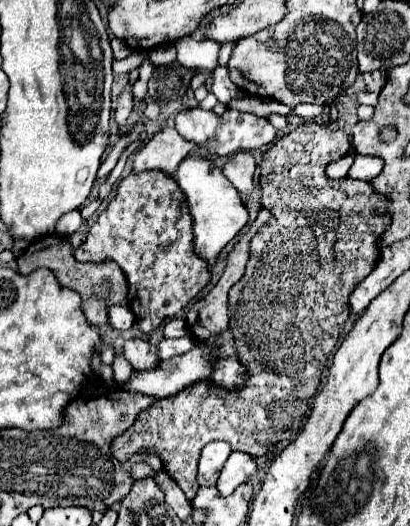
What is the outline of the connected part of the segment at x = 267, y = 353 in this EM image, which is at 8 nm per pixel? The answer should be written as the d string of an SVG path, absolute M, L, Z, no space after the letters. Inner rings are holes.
M306 121L282 135L264 153L264 161L260 165L260 203L272 211L272 219L250 241L250 261L246 265L246 273L230 291L230 327L234 331L240 361L248 369L248 385L244 389L226 391L214 383L198 381L178 395L154 401L138 415L136 423L128 431L112 441L112 455L122 465L128 463L134 453L148 451L164 463L164 469L176 479L186 497L192 499L198 491L198 457L202 447L210 441L224 439L230 443L232 451L258 457L272 445L290 441L300 433L308 417L312 397L322 383L328 355L336 349L344 323L350 315L348 297L378 263L380 237L388 229L388 213L382 213L382 207L388 205L388 197L376 193L366 181L350 177L330 179L326 175L328 163L348 153L348 143L350 139L342 129Z

